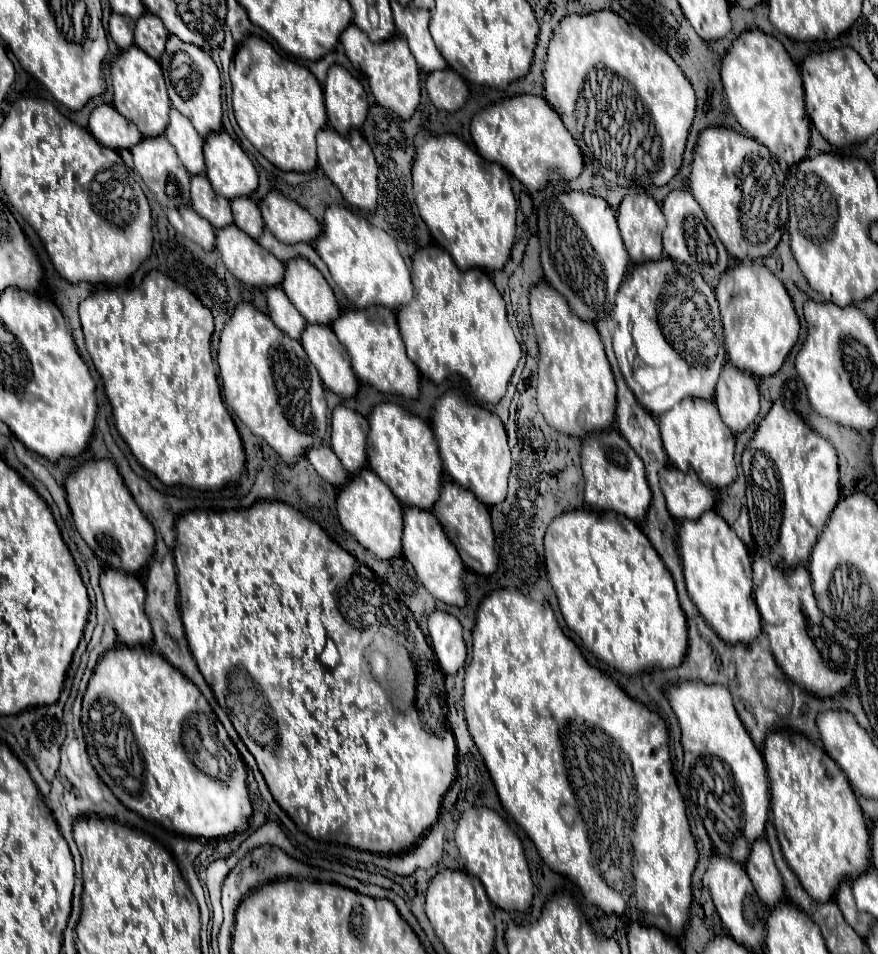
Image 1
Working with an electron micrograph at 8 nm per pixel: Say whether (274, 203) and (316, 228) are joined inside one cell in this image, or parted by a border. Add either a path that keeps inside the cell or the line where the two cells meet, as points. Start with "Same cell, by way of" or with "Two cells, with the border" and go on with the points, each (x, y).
Same cell, by way of (298, 210)

